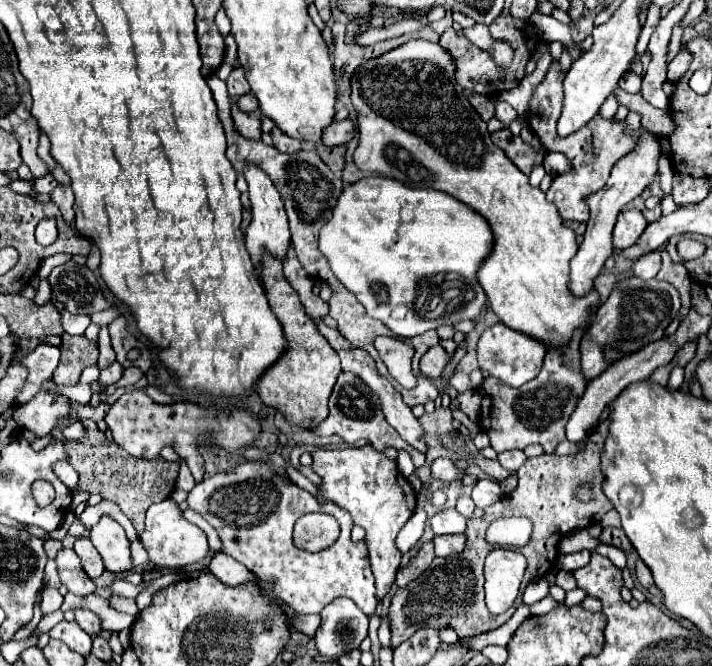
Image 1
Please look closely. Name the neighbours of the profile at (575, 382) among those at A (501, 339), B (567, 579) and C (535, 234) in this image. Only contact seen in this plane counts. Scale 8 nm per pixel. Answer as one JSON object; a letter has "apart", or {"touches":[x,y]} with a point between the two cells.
{"A":{"touches":[523,383]},"B":"apart","C":{"touches":[569,341]}}

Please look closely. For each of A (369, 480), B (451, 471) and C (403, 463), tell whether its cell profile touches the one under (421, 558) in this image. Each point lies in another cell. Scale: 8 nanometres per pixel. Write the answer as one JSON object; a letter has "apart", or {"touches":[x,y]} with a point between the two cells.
{"A":{"touches":[396,573]},"B":"apart","C":"apart"}

